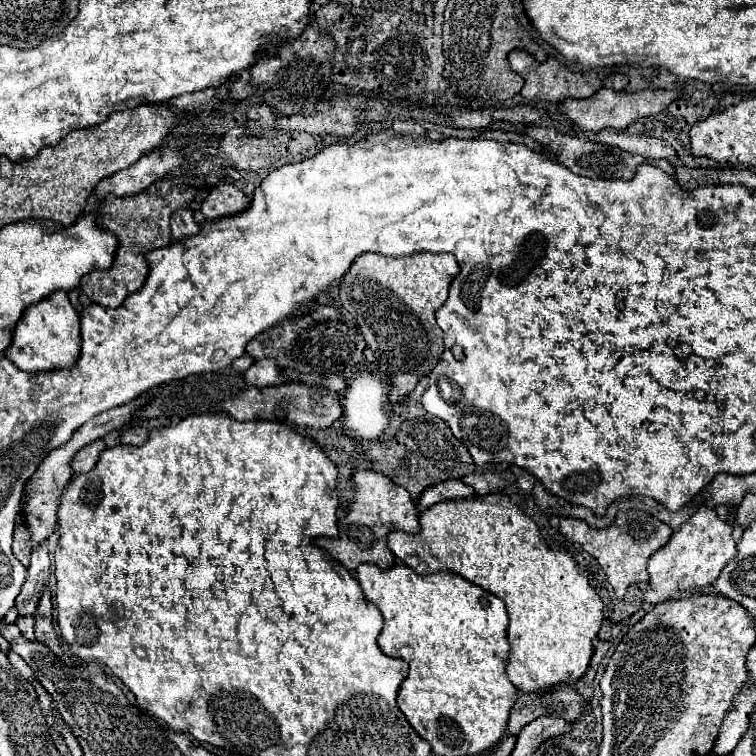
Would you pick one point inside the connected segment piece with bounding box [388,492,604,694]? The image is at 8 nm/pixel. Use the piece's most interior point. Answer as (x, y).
(554, 613)

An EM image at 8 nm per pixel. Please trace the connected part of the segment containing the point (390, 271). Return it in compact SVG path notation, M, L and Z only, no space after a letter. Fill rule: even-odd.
M360 254L354 262L348 274L340 282L340 302L342 306L358 320L358 326L364 334L364 340L368 342L368 348L374 352L376 364L380 372L388 374L392 380L392 390L390 390L390 402L398 402L406 398L418 380L426 376L436 362L440 360L440 354L444 352L444 342L442 342L442 330L436 324L436 310L448 300L448 288L454 276L460 272L460 266L452 254L414 254L406 258L392 258L392 256L382 256L382 254Z

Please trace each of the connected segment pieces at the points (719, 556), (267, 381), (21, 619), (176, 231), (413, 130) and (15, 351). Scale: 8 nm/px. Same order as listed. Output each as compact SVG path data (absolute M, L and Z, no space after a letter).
M702 506L698 512L682 524L666 546L662 546L652 558L648 560L648 572L650 572L650 586L646 592L640 594L642 602L658 604L670 598L670 594L678 590L690 590L690 588L702 588L712 584L720 570L728 564L732 556L736 556L736 542L732 538L734 524L728 522L728 518L720 518L714 508Z
M264 358L264 360L254 362L246 370L244 380L250 386L256 386L256 388L266 388L266 386L274 386L274 384L282 384L284 382L282 376L280 376L280 370L276 368L274 360L270 360L270 358Z
M18 616L16 626L18 626L20 632L24 634L24 638L36 640L36 638L34 638L34 616Z
M180 208L172 214L170 228L172 228L172 238L174 240L182 240L186 236L198 234L198 224L194 222L192 210L188 210L188 208Z
M394 118L392 128L394 128L396 132L412 134L412 136L420 136L420 134L424 134L424 132L426 132L426 130L424 130L418 122L414 122L412 118Z
M64 290L50 294L46 300L28 306L16 324L14 338L6 356L24 372L70 368L80 352L80 318Z

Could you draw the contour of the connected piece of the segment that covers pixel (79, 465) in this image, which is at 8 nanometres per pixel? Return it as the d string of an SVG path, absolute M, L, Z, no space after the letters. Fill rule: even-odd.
M96 440L96 442L84 446L84 448L72 458L72 462L70 462L74 476L84 474L84 472L90 472L90 470L94 468L94 464L96 464L96 460L98 460L98 456L100 456L102 450L104 450L104 442L102 442L102 440Z

